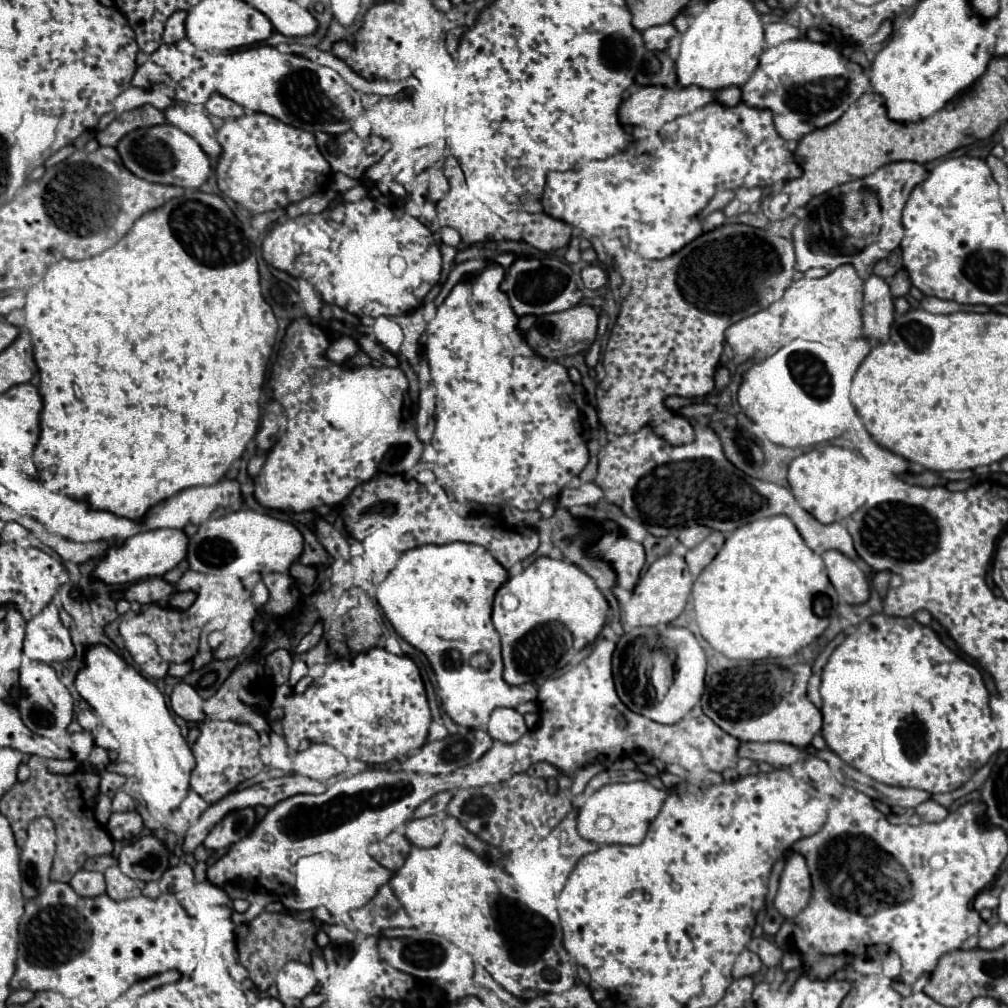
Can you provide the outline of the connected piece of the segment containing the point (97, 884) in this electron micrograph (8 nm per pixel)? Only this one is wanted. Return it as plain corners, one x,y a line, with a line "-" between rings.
77,870
69,884
71,884
71,888
79,896
99,896
99,894
105,894
105,878
103,878
101,872

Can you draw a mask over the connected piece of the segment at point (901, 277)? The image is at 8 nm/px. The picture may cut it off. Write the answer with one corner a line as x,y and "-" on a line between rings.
899,270
899,272
893,276
893,280
891,280
891,294
893,294
893,298
905,296
911,286
913,286
913,284
911,284
909,274
907,274
905,270

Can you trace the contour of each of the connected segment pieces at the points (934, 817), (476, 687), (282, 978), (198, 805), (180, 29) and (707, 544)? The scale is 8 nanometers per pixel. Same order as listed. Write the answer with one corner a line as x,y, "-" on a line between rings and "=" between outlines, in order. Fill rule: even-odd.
933,800
923,802
923,804
917,806
917,816
919,816
923,822
941,822
941,820
947,818
947,814
949,814
949,810
947,810
945,806
933,802
=
451,542
443,546
425,544
403,552
397,566
377,588
377,604
381,606
385,618
403,640
427,656
433,672
437,674
443,710
455,724
465,728
483,728
489,722
489,714
499,706
515,708
521,702
537,698
535,684
511,686
503,680
501,644
491,622
491,602
495,598
495,590
499,590
507,578
507,570
483,546
=
287,962
279,970
275,982
277,982
277,990
279,990
281,1000
305,998
317,986
317,978
315,978
311,966
301,964
301,962
=
189,790
189,794
187,794
187,798
183,800
183,804
181,804
181,814
189,820
189,822
195,822
203,812
205,812
205,808
207,808
209,804
197,794
197,792
193,792
193,790
=
175,12
167,24
165,24
165,32
163,32
163,42
165,44
173,44
185,38
185,12
=
711,532
701,544
697,544
697,546
691,548
691,550
687,550
685,562
687,562
689,572
691,572
693,578
701,574
701,570
711,562
711,558
715,558
715,554
721,550
723,542
725,542
725,536
723,536
723,534

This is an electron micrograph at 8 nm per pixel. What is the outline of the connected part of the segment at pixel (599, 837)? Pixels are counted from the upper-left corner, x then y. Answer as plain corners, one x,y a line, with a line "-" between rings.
647,780
607,784
585,800
583,808
577,814
577,830
583,838
599,846
641,844
651,820
659,814
665,798
667,798
667,792
651,786

